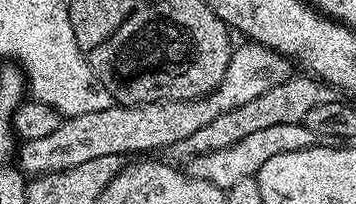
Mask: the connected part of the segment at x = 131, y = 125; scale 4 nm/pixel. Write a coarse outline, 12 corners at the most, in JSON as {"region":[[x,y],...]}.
{"region":[[242,43],[224,79],[194,101],[111,104],[21,142],[26,175],[100,155],[150,155],[292,75]]}

